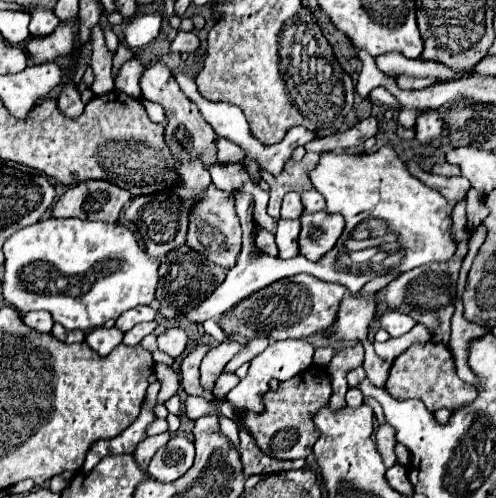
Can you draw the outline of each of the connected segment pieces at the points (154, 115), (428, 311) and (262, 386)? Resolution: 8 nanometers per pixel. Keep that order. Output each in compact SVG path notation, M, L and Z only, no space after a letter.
M144 102L144 106L146 106L146 112L148 112L148 116L150 116L150 120L152 120L152 122L162 124L162 122L166 120L164 108L162 108L160 104L154 104L154 102Z
M466 200L458 202L452 210L452 236L456 238L456 254L448 262L432 262L420 268L414 268L410 272L404 272L398 280L390 282L384 290L380 290L380 304L378 304L378 314L380 318L388 310L400 310L408 316L412 316L418 324L424 324L428 328L436 330L434 342L442 342L448 346L450 338L450 318L454 312L454 300L456 300L456 280L458 280L458 270L462 264L462 258L468 252L468 232L466 232Z
M272 340L268 348L258 354L248 368L248 374L228 394L228 402L244 412L264 412L264 394L270 390L272 380L288 380L304 372L312 364L314 346L308 340Z

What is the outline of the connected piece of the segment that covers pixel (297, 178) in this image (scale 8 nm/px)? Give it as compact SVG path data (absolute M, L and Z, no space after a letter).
M306 152L300 162L288 160L278 176L272 176L266 170L260 170L262 180L270 186L270 202L268 202L268 214L278 220L280 218L280 204L286 192L306 192L312 190L312 182L308 178L308 172L316 166L320 154Z

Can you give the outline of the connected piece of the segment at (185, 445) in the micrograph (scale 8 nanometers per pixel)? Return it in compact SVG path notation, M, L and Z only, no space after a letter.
M172 436L150 460L148 474L158 482L174 482L184 476L194 462L194 444L184 436Z

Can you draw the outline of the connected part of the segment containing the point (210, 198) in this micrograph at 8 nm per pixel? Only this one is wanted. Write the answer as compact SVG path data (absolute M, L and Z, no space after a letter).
M214 184L206 188L200 202L192 208L192 218L188 218L186 244L222 268L232 268L236 264L242 248L242 230L234 208L234 196L230 192L218 190Z

